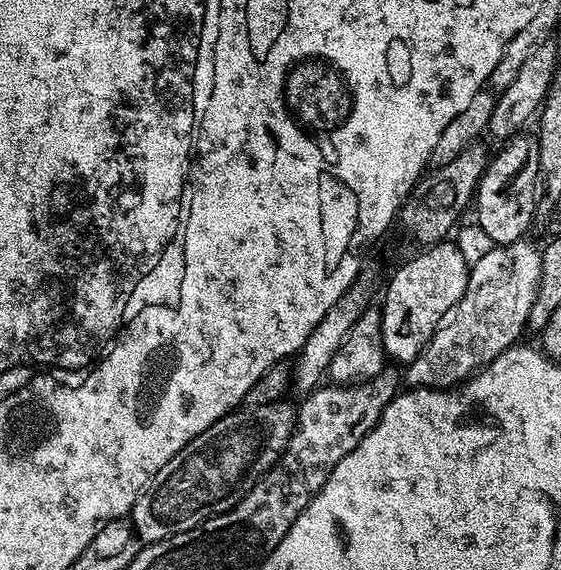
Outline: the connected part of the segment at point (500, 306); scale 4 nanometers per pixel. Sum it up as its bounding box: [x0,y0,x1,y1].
[403,241,541,389]

